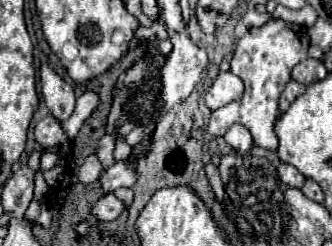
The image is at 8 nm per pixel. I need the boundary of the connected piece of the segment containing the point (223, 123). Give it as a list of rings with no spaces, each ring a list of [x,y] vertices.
[[[268,19],[262,27],[248,29],[246,35],[238,39],[230,61],[230,71],[244,81],[244,95],[238,101],[228,103],[218,111],[212,111],[208,131],[220,137],[230,125],[240,123],[252,133],[256,147],[276,151],[278,137],[274,133],[274,123],[278,119],[278,97],[284,85],[290,81],[292,67],[308,57],[308,45],[310,37],[306,29],[302,25],[292,25],[282,19]]]

